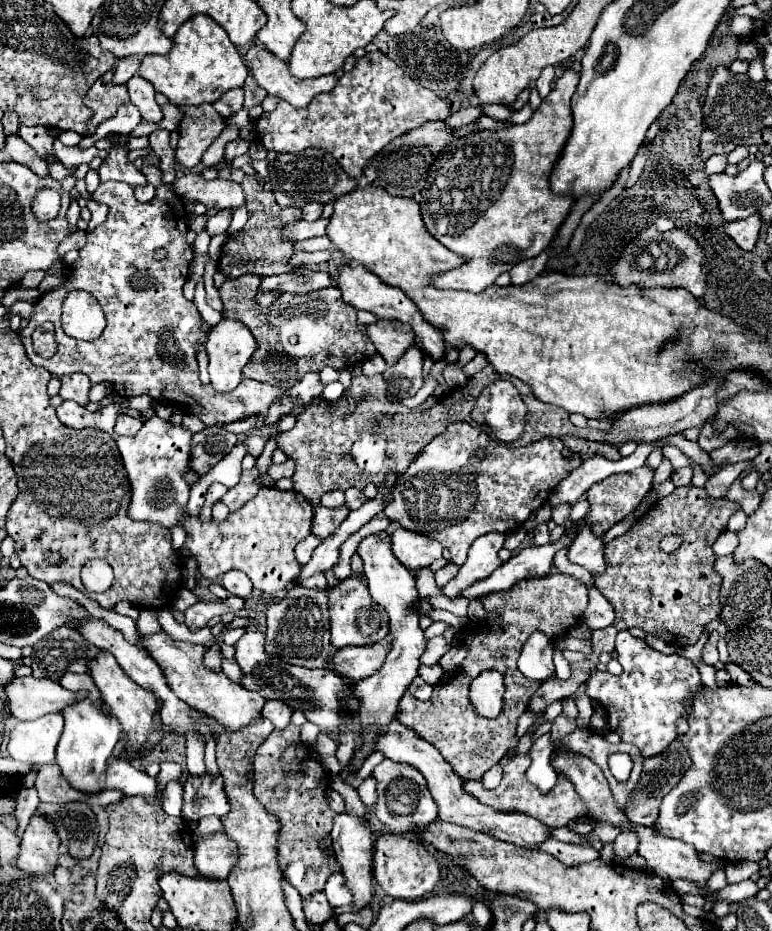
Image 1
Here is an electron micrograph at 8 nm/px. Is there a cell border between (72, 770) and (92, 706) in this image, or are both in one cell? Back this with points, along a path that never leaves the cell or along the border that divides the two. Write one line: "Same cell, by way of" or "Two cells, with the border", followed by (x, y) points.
Same cell, by way of (83, 742)

